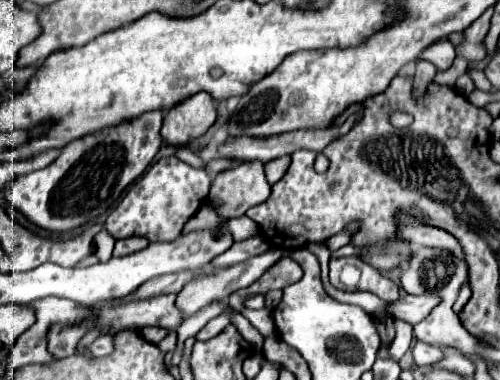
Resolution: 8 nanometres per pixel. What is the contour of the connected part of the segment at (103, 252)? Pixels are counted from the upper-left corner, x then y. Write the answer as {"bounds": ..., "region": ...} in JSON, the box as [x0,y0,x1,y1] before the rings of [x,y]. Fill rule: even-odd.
{"bounds":[94,229,116,263],"region":[[[102,229],[102,231],[96,235],[96,239],[94,239],[94,255],[98,257],[100,263],[104,263],[104,261],[108,261],[108,259],[112,257],[114,243],[116,243],[114,237],[112,237],[106,229]]]}

